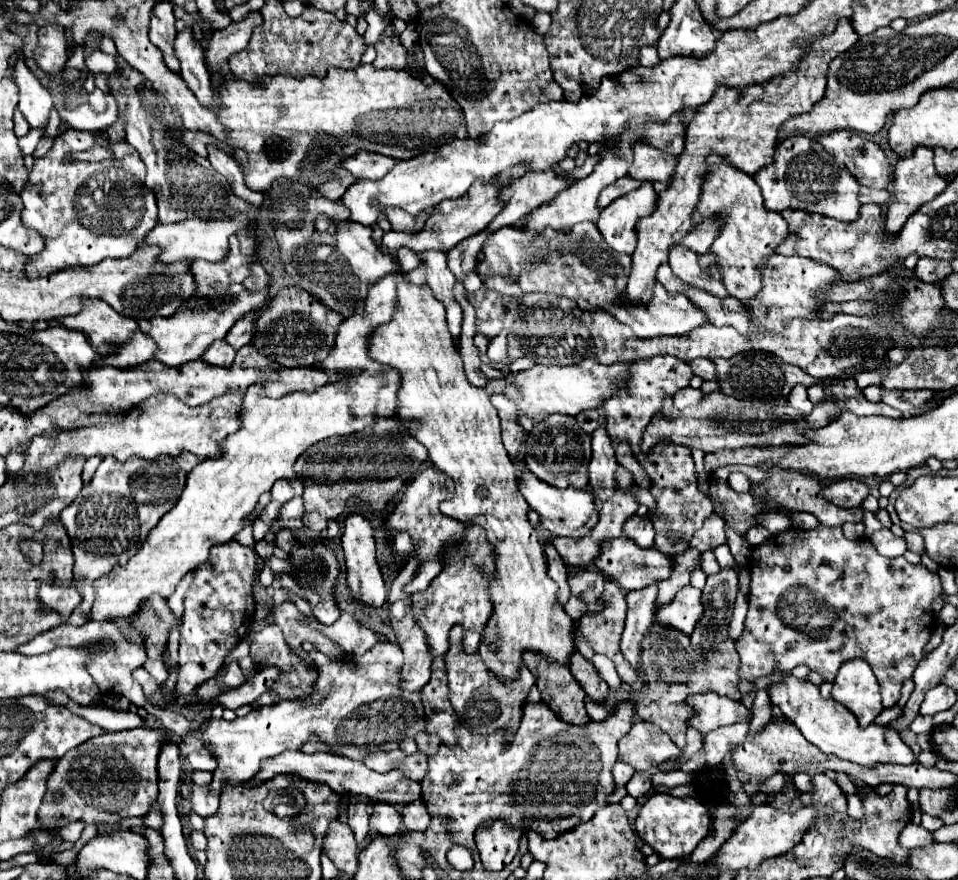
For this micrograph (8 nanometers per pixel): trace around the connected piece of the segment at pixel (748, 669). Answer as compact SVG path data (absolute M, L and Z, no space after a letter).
M818 525L816 529L786 529L782 533L772 535L768 541L764 541L762 545L754 547L752 551L752 561L754 565L750 565L750 599L748 599L748 615L744 621L744 633L742 637L736 641L736 651L740 655L740 679L756 679L756 677L766 677L772 675L774 671L782 671L788 673L792 671L796 665L808 665L812 671L820 673L824 677L824 681L834 681L838 667L850 659L864 659L866 663L870 663L880 687L882 687L882 705L884 707L894 707L900 699L900 689L902 683L906 679L910 679L910 669L914 669L920 659L924 657L924 649L930 641L932 635L932 625L934 625L934 613L932 613L932 599L942 595L942 587L940 587L940 577L936 573L930 573L924 565L912 565L908 563L904 557L894 557L894 559L886 559L882 555L878 555L878 551L874 551L874 545L868 539L858 539L858 541L850 541L844 537L840 527L824 527Z

